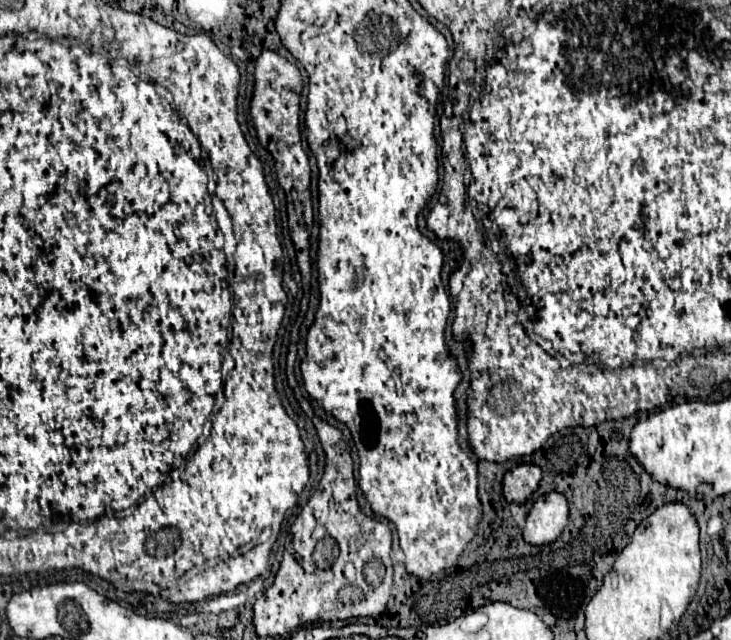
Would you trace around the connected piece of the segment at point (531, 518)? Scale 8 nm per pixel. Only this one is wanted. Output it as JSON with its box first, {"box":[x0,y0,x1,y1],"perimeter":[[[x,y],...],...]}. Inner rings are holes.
{"box":[522,491,568,545],"perimeter":[[[552,491],[536,499],[522,529],[526,543],[548,545],[554,543],[568,523],[568,501],[562,493]]]}

